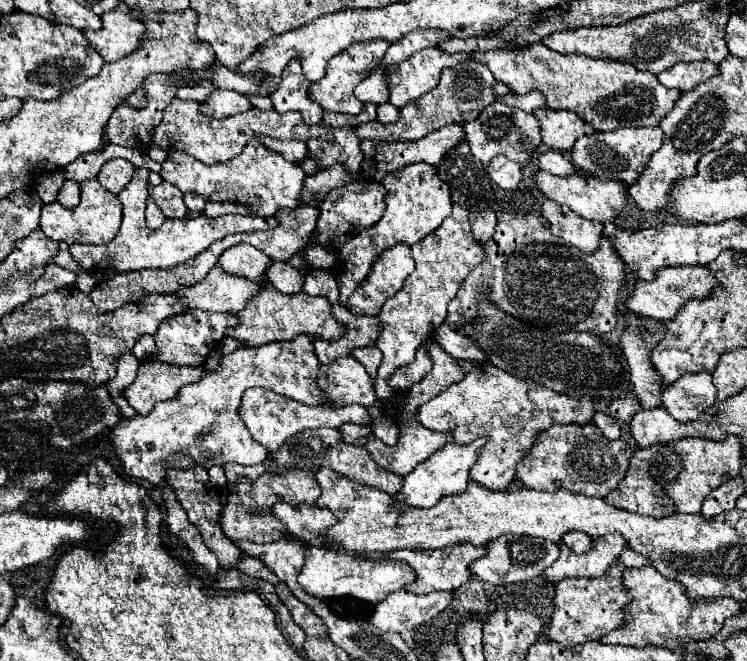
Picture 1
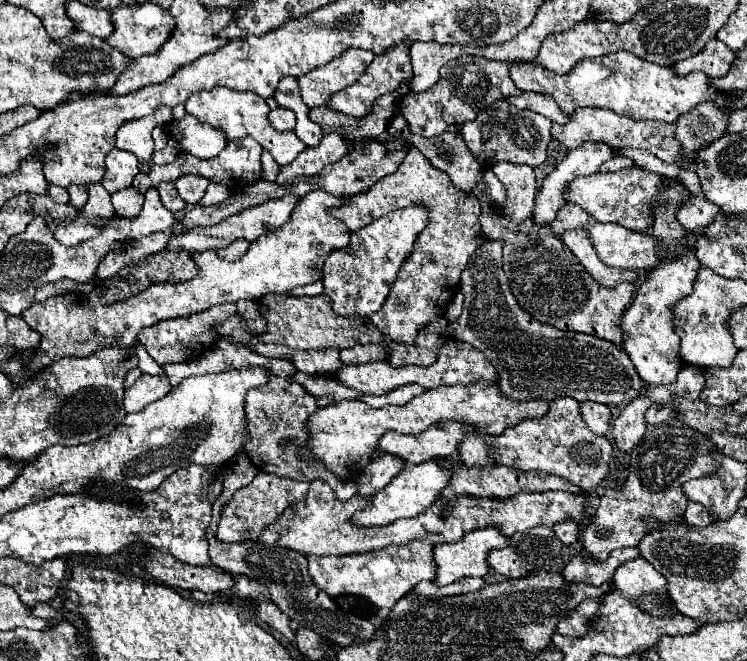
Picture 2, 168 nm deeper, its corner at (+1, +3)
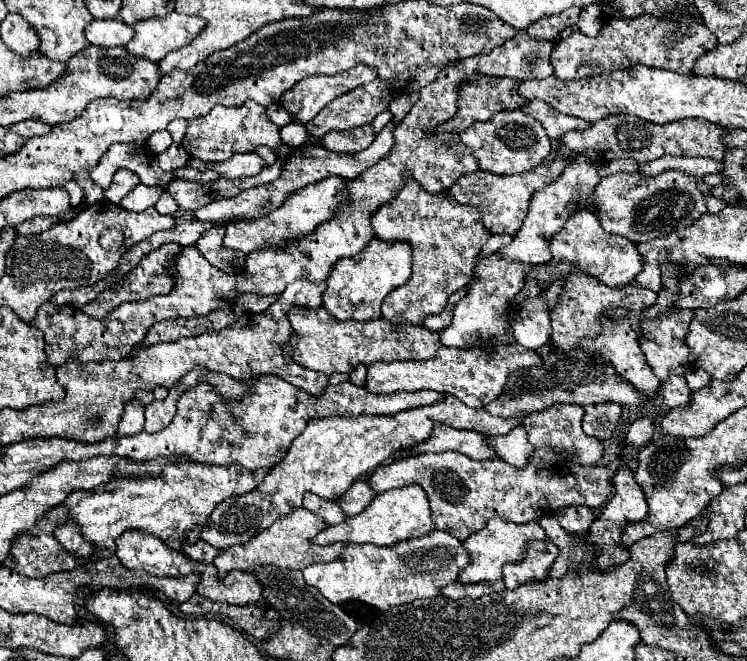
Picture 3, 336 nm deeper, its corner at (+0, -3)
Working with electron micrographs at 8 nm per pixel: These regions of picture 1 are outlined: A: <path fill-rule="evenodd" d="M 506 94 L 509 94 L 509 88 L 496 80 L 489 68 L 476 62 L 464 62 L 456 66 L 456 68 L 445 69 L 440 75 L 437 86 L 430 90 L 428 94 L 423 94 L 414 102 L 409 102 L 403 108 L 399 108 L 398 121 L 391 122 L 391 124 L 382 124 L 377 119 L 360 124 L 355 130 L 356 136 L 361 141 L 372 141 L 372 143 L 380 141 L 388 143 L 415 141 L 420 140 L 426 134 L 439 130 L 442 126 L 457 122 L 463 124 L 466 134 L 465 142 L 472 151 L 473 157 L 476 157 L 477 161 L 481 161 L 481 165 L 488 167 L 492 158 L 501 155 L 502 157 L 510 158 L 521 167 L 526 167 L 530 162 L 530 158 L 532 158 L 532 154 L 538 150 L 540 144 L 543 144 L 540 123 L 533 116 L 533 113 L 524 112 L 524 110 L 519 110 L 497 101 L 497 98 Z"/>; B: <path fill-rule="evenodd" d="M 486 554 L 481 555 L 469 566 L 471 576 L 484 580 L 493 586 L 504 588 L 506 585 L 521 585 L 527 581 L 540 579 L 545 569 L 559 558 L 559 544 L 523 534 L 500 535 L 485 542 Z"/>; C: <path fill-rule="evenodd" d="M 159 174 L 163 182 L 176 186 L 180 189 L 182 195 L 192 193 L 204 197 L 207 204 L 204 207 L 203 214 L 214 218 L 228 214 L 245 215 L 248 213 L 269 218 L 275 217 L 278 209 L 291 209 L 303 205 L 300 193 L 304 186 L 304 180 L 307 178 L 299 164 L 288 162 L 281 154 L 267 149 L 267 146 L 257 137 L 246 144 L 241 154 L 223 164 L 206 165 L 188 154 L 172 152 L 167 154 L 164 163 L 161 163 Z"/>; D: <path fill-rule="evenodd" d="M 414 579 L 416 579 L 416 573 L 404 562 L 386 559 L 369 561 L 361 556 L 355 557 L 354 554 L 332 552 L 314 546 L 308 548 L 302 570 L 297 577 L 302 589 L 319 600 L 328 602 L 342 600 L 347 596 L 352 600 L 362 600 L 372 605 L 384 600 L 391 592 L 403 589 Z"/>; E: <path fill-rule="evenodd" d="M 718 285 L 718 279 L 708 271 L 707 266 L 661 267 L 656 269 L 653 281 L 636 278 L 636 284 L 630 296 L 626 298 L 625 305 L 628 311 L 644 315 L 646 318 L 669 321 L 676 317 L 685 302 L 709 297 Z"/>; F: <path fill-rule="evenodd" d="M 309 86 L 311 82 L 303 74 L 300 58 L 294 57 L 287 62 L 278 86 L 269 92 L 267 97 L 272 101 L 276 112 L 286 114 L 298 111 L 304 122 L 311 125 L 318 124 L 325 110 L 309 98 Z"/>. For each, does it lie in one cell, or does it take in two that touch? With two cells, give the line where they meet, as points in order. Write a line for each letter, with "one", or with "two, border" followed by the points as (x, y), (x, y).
A: two, border (496, 101), (479, 113), (463, 125)
B: one
C: two, border (207, 202), (236, 202), (244, 205), (249, 212)
D: one
E: one
F: one

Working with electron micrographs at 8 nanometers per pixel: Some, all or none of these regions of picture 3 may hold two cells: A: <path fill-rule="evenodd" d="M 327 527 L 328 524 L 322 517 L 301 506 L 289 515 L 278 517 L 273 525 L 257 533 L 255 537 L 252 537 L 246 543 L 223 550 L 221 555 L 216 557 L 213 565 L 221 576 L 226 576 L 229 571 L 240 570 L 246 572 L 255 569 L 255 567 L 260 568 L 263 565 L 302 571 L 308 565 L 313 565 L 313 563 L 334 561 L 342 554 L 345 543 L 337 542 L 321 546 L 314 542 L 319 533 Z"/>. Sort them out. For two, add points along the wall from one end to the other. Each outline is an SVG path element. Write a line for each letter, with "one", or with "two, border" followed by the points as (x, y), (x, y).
A: one

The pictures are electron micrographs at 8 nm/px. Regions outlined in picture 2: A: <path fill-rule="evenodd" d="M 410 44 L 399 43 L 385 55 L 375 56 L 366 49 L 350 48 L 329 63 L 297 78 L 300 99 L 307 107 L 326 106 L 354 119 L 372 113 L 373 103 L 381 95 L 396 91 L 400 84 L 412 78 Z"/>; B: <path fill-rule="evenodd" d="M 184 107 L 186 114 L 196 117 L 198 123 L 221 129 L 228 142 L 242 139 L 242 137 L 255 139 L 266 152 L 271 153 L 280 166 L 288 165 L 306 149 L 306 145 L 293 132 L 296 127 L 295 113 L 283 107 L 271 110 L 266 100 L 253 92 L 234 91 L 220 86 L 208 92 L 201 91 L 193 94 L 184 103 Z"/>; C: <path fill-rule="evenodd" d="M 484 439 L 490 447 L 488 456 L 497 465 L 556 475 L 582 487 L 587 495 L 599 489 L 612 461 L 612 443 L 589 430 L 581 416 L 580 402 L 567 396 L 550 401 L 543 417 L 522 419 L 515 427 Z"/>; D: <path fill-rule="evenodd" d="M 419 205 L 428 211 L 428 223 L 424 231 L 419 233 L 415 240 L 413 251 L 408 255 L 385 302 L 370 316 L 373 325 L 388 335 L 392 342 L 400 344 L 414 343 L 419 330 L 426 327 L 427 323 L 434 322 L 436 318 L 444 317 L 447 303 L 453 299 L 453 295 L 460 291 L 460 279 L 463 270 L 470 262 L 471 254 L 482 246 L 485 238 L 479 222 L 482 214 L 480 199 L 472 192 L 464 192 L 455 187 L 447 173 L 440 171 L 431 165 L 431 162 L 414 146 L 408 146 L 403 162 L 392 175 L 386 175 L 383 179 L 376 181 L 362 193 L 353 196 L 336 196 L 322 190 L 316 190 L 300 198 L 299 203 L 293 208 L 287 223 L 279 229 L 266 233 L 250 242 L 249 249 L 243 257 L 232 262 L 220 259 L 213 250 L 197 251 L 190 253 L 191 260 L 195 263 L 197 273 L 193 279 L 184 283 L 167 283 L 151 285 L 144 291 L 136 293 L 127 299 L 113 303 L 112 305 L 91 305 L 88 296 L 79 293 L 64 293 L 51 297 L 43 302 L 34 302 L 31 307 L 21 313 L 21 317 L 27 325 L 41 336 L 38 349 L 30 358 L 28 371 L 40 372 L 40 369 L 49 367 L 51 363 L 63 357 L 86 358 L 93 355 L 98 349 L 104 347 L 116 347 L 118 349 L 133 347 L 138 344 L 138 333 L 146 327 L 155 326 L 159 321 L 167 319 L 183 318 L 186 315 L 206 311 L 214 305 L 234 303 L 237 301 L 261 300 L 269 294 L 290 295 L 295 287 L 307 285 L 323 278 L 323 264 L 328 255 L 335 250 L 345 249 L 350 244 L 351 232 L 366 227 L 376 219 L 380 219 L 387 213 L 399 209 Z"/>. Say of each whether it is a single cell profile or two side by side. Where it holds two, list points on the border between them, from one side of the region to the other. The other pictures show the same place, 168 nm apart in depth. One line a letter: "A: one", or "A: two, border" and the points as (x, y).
A: two, border (375, 56), (366, 70), (352, 84), (338, 90), (327, 101), (326, 105)
B: two, border (272, 110), (267, 115), (270, 124), (279, 131), (292, 131)
C: one
D: two, border (344, 196), (340, 205), (330, 213), (338, 218), (350, 232)

